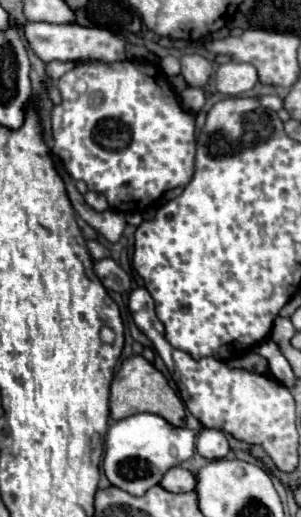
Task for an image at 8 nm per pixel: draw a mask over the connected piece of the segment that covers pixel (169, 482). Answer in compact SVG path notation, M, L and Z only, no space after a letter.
M174 466L162 476L160 486L168 492L192 492L196 486L196 480L194 480L192 472L184 470L180 466Z

